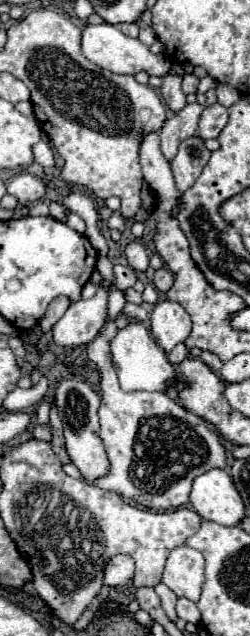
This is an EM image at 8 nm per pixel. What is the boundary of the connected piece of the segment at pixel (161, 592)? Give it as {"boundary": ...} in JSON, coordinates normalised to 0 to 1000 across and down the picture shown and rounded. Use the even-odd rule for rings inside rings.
{"boundary":[[[640,915],[616,928],[624,928],[624,934],[632,934],[640,943],[648,943],[648,956],[656,956],[664,969],[672,969],[680,975],[704,975],[704,959],[696,959],[696,953],[704,953],[712,937],[696,937],[696,931],[688,931],[680,925],[664,925],[664,918],[648,918],[648,915]]]}

